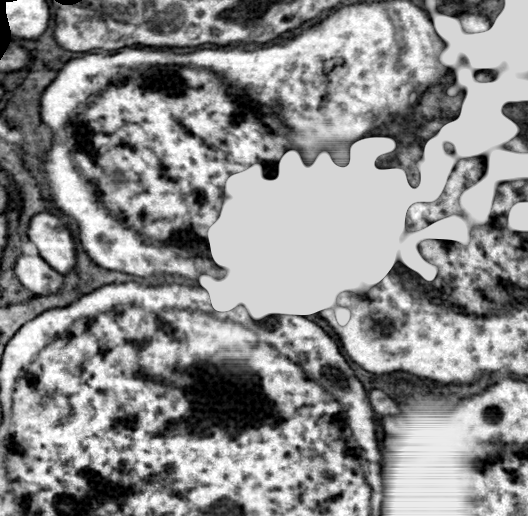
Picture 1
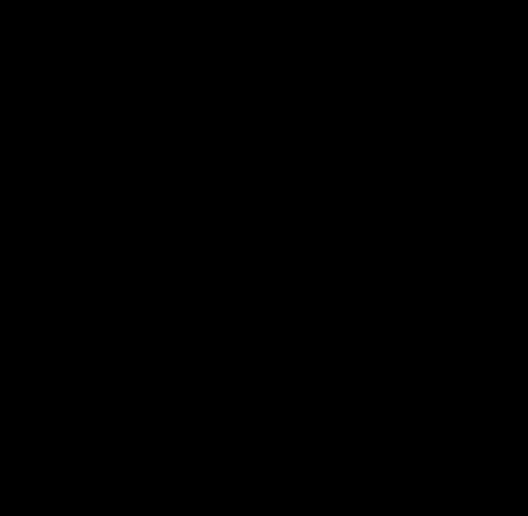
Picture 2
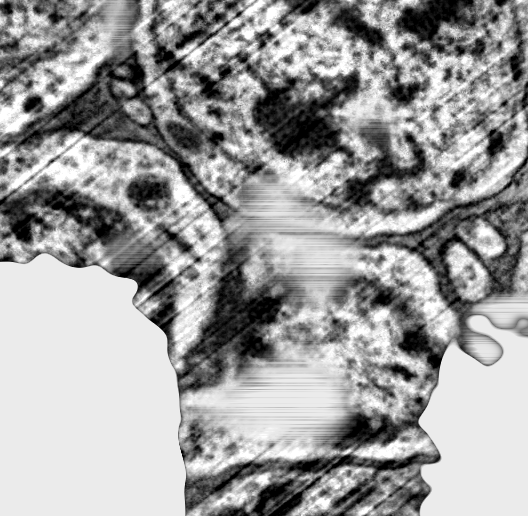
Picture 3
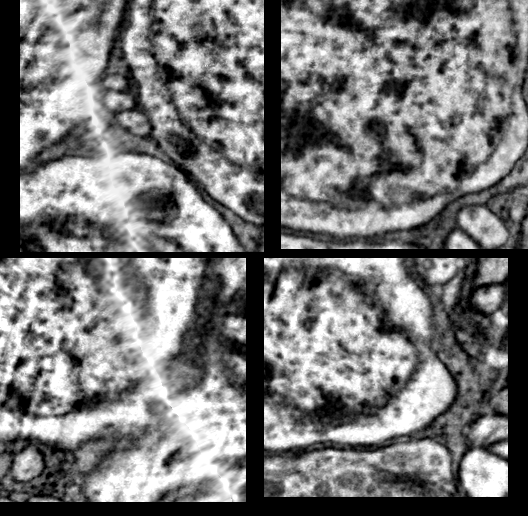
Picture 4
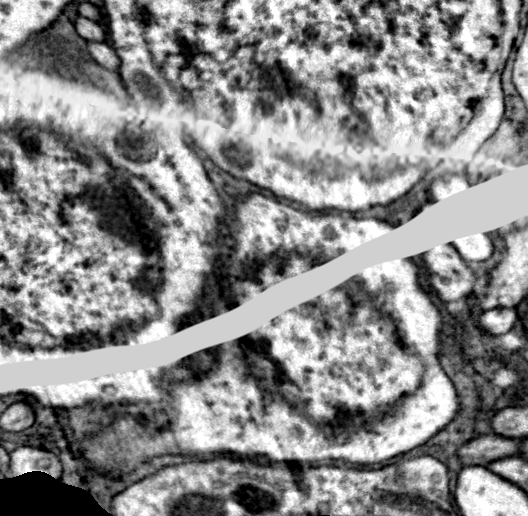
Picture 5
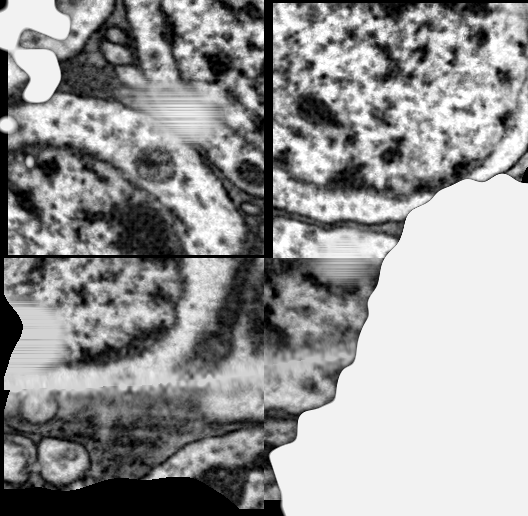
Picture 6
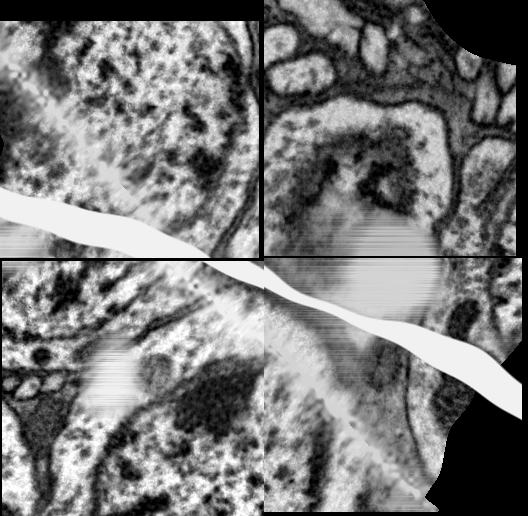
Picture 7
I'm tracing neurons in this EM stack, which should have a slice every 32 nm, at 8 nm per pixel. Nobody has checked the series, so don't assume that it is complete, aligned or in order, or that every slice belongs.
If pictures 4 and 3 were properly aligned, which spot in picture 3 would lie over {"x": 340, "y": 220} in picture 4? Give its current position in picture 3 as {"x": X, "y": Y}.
{"x": 335, "y": 222}

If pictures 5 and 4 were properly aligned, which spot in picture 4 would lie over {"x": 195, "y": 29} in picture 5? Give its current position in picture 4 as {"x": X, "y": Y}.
{"x": 217, "y": 80}

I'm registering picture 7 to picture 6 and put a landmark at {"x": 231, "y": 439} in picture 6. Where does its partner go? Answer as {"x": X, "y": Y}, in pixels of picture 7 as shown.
{"x": 417, "y": 373}

